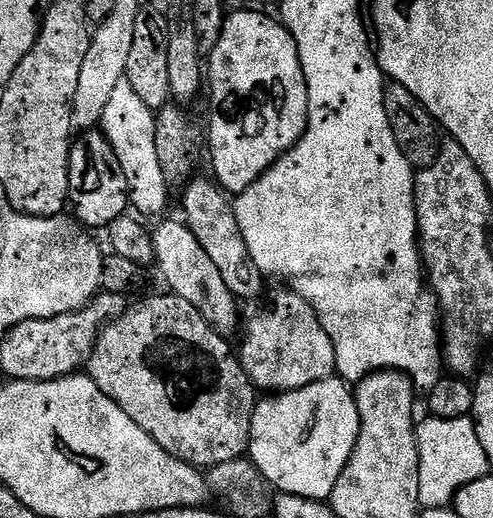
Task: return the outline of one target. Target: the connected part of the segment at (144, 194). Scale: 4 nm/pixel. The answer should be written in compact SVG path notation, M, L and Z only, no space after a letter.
M125 77L120 80L120 84L116 84L116 89L112 92L112 100L108 100L108 108L104 108L104 116L100 123L102 133L105 134L116 152L116 160L120 160L120 168L124 168L124 176L128 176L130 206L138 209L139 215L164 213L166 201L172 197L172 191L166 185L164 178L164 168L160 166L160 156L156 154L155 117L155 111L150 110L148 104L144 104L144 100L140 100L140 95L132 89L132 84Z

